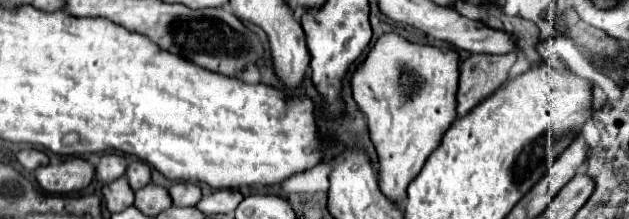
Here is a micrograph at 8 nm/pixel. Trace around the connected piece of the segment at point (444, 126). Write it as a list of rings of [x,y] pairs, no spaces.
[[[386,33],[368,53],[366,61],[352,75],[352,97],[366,115],[370,139],[376,145],[380,163],[380,189],[384,195],[402,203],[408,183],[422,171],[426,159],[438,149],[444,133],[456,119],[456,91],[458,91],[458,53],[440,51],[438,47],[414,45],[396,33]]]

